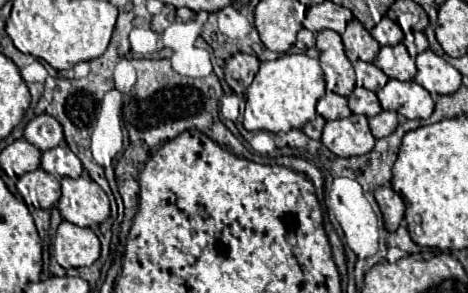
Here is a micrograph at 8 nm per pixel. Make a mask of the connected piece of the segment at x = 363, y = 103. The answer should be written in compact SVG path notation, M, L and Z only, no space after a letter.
M362 86L354 88L354 92L348 96L348 106L350 106L350 110L354 114L362 114L362 116L368 116L368 118L382 112L380 102L376 98L376 92L370 92L370 90L362 88Z

